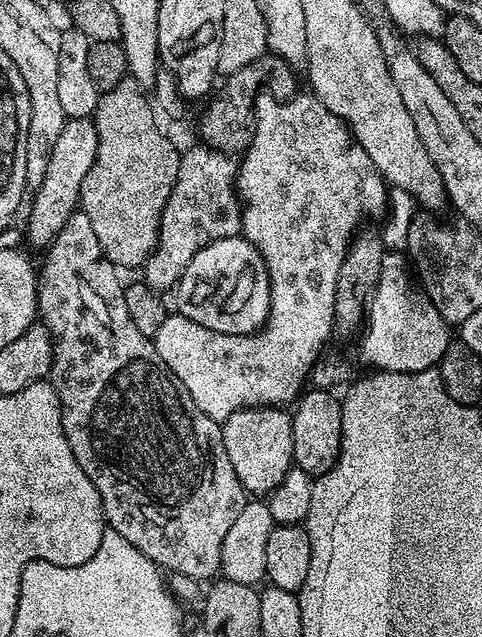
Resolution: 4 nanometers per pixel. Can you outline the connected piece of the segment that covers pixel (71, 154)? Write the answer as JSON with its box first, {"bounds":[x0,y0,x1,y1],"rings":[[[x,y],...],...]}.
{"bounds":[29,117,99,250],"rings":[[[88,117],[68,118],[59,139],[55,139],[55,147],[51,147],[47,175],[32,194],[33,206],[29,209],[29,241],[35,248],[44,250],[52,245],[63,223],[67,223],[67,219],[71,219],[71,215],[78,212],[83,179],[87,179],[87,171],[91,171],[91,163],[95,163],[95,151],[99,151],[99,139],[93,120]]]}

